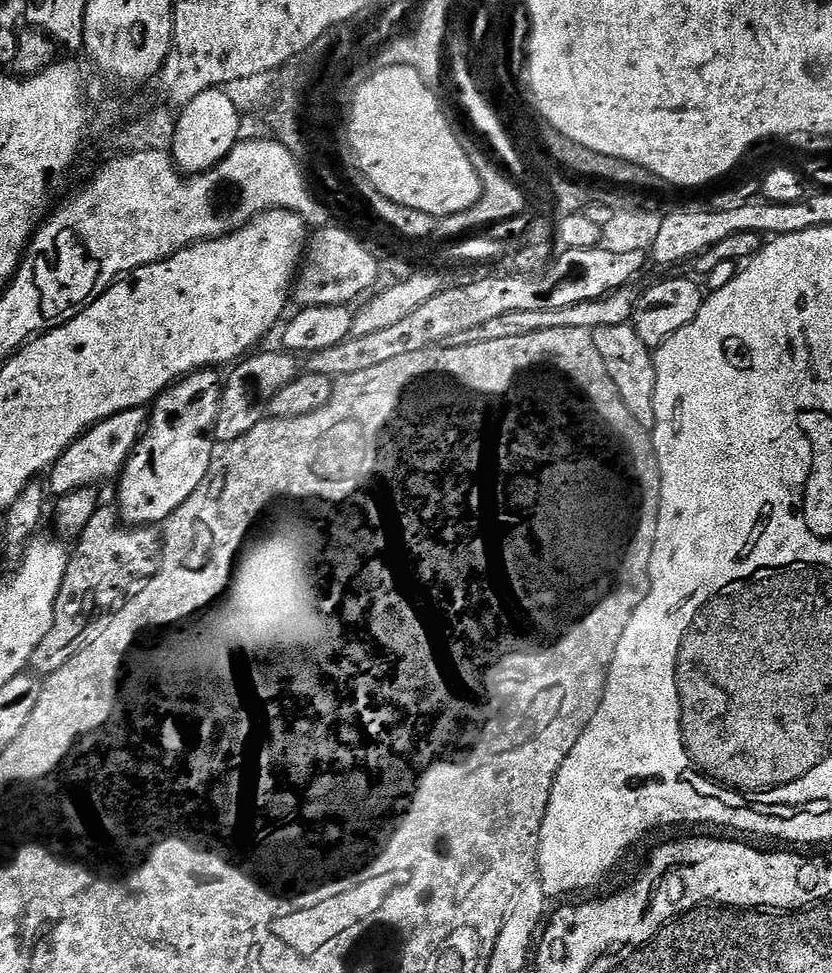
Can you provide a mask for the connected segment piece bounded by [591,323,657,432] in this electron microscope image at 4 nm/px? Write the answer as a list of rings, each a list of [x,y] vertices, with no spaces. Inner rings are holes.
[[[629,323],[598,327],[593,329],[591,333],[594,338],[594,346],[597,347],[598,354],[602,357],[602,362],[606,366],[606,372],[610,375],[611,381],[618,388],[622,402],[625,402],[630,414],[634,415],[634,420],[643,429],[650,432],[656,425],[653,394],[654,386],[657,385],[655,357],[651,349],[638,338],[637,332]]]

